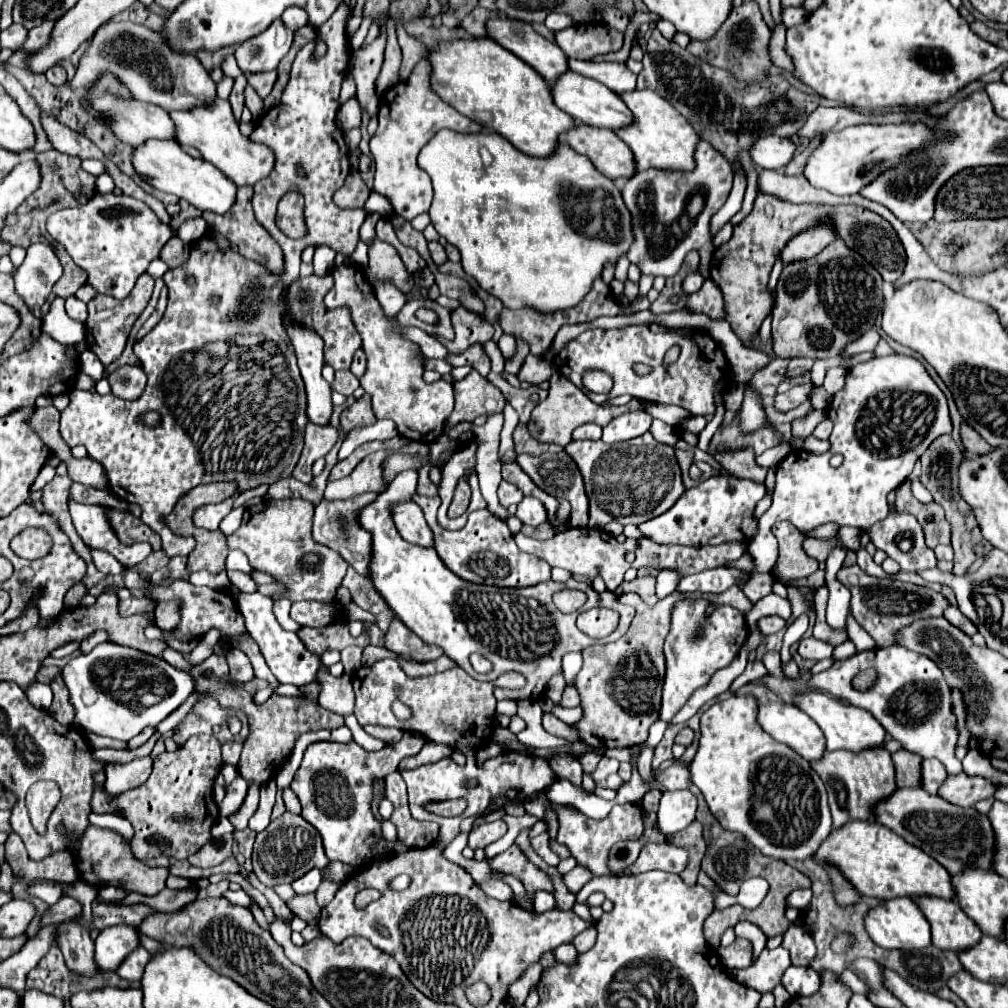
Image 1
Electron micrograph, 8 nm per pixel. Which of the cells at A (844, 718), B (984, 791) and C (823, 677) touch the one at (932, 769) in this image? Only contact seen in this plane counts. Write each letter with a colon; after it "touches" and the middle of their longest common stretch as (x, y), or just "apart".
A: apart
B: touches (941, 784)
C: touches (939, 762)

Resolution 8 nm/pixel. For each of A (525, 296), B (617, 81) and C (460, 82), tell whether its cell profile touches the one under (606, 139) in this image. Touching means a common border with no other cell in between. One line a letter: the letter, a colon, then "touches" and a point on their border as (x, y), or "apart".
A: touches (589, 160)
B: apart
C: touches (566, 132)

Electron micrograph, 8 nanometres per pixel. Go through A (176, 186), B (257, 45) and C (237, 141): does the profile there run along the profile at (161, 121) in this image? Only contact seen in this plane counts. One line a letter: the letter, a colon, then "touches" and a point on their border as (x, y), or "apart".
A: touches (154, 138)
B: apart
C: touches (174, 123)

